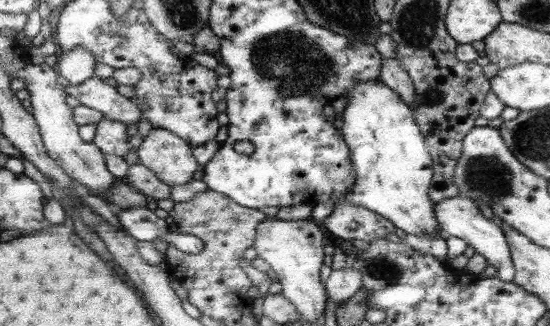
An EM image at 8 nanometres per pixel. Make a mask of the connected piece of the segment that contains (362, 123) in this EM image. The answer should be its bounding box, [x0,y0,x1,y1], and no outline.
[341,80,444,236]

